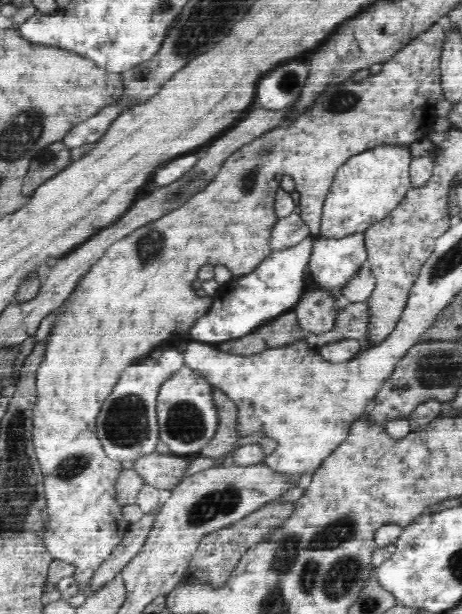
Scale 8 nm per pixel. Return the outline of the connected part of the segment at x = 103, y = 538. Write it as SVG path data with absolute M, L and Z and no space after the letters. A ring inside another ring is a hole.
M435 23L430 28L427 28L423 33L415 36L409 44L405 44L391 60L385 61L382 70L377 73L370 75L361 81L345 79L341 83L337 83L335 87L327 87L325 91L319 93L319 97L315 99L315 102L307 109L303 111L300 115L297 115L295 119L287 122L285 118L282 123L272 128L271 131L264 132L263 135L257 137L247 145L240 147L233 155L227 157L224 160L223 167L220 167L219 173L215 176L215 179L211 180L211 183L207 184L207 187L193 195L183 207L171 211L169 215L157 219L155 223L149 223L137 231L131 231L131 233L125 236L125 239L116 240L115 243L111 244L111 249L105 251L104 255L100 257L96 263L93 263L91 271L87 275L83 275L77 281L74 289L76 290L76 297L67 300L70 302L66 307L64 312L60 313L58 320L54 322L50 334L46 338L44 343L44 355L43 359L40 361L39 369L36 375L36 395L37 402L33 415L33 431L32 431L32 442L35 449L35 454L37 460L39 461L39 466L41 467L41 472L43 473L44 479L44 490L47 504L47 513L49 514L48 519L48 529L44 538L45 548L47 552L54 557L54 559L63 560L71 565L74 565L75 571L73 572L73 577L75 578L76 584L78 585L78 591L89 595L94 591L85 591L85 585L87 581L91 581L91 575L93 575L95 569L99 567L102 561L105 561L111 555L111 552L123 542L123 537L129 532L130 524L123 519L123 508L124 505L117 502L115 498L115 481L117 477L122 473L123 467L121 462L115 462L111 460L107 453L103 450L101 443L97 443L97 437L95 437L95 419L99 416L99 413L103 406L103 401L107 400L111 396L111 387L115 385L115 379L119 379L119 375L123 373L123 367L127 367L127 363L131 363L131 359L139 359L139 355L147 355L147 351L153 351L155 345L161 345L161 343L171 339L175 333L187 333L195 321L200 317L203 317L207 310L211 307L212 303L201 303L201 299L195 299L197 295L193 293L193 281L195 281L197 272L203 265L210 263L211 265L221 264L227 266L233 275L242 276L245 274L250 274L268 255L273 253L273 249L270 247L270 236L272 232L272 227L279 218L276 214L274 208L274 201L276 194L280 189L280 184L275 180L275 175L287 175L293 178L295 182L295 196L301 205L301 216L308 224L311 235L317 237L320 233L320 216L323 211L323 203L325 197L327 197L328 192L331 190L333 179L335 173L339 167L351 159L353 155L359 155L359 152L367 151L368 149L377 146L407 146L409 147L412 143L415 143L423 138L427 138L428 133L431 131L431 124L436 121L436 114L434 113L435 104L439 101L441 97L442 89L441 83L441 55L444 47L444 31L439 24Z

